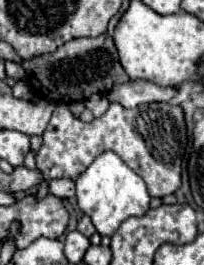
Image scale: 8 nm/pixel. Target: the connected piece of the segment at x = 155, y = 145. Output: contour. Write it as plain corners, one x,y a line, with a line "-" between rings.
59,103
53,111
53,117
43,133
43,145
35,155
37,169
43,173
47,181
53,179
71,179
77,181
81,173
93,163
97,155
103,151
117,153
137,175
147,183
151,197
165,197
175,193
181,187
181,163
183,153
187,149
187,125
185,113
179,105
151,109
151,105
143,107
123,107
121,103
111,103
107,113
85,123
71,115
65,103

